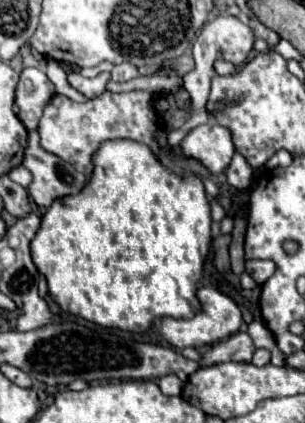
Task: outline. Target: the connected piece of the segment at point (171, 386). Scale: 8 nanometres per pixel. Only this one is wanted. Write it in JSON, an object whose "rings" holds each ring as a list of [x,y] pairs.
{"rings":[[[165,375],[157,383],[165,395],[181,395],[183,393],[183,381],[177,375]]]}

